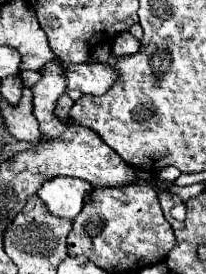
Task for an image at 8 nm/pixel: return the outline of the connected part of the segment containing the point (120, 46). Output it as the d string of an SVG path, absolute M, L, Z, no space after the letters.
M120 31L114 39L114 55L134 55L140 49L140 41L134 39L128 31Z

